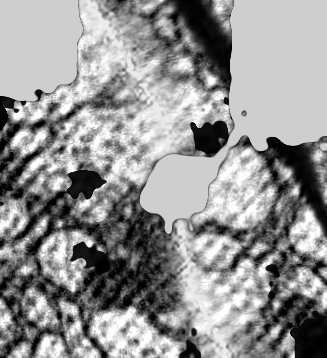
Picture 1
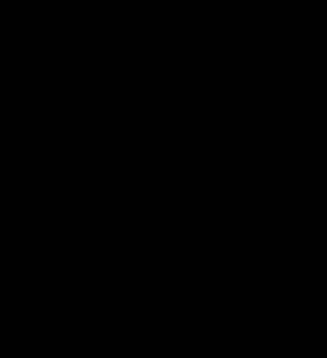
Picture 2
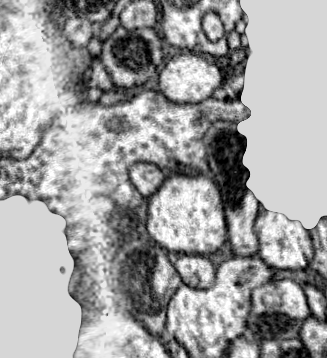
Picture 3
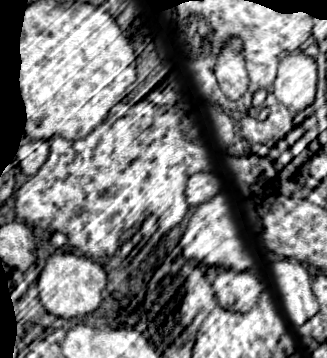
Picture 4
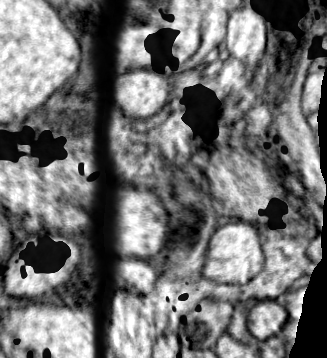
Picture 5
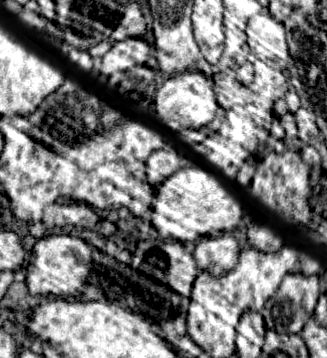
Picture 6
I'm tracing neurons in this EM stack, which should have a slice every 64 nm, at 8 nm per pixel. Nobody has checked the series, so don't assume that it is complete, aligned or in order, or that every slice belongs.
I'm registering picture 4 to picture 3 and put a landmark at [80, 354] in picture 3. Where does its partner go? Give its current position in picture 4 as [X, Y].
[95, 357]

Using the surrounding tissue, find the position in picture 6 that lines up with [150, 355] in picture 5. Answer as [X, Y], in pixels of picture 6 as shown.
[234, 338]

